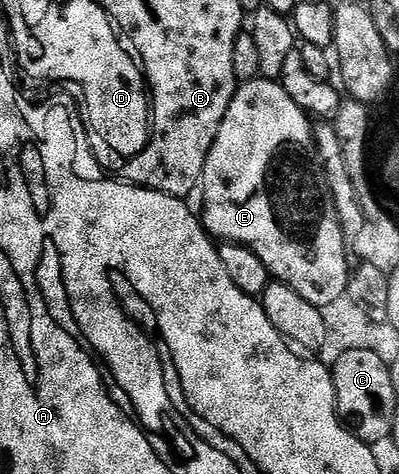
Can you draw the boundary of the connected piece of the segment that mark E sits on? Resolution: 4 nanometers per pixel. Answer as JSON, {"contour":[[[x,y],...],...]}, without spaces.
{"contour":[[[257,78],[247,83],[241,84],[232,97],[232,105],[228,105],[228,113],[224,113],[224,121],[220,121],[220,133],[216,133],[216,141],[208,153],[208,161],[204,165],[202,182],[200,184],[200,196],[206,202],[206,215],[204,214],[204,226],[215,240],[228,243],[238,243],[242,247],[252,249],[260,261],[270,270],[271,276],[279,283],[287,283],[304,301],[312,301],[312,305],[324,307],[336,301],[337,298],[347,294],[350,277],[352,274],[352,263],[346,260],[348,255],[348,244],[344,233],[340,229],[340,217],[336,217],[336,205],[330,192],[329,185],[326,184],[326,174],[322,172],[322,165],[318,162],[318,150],[314,144],[314,129],[311,116],[288,97],[288,93],[283,89],[281,82],[273,79]]]}

